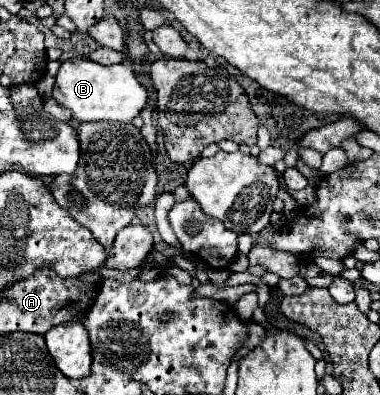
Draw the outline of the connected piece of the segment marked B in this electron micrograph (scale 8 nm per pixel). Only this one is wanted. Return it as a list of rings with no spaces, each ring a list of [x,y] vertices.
[[[71,59],[61,63],[57,73],[57,83],[53,97],[65,107],[71,109],[73,119],[77,121],[119,121],[131,123],[135,115],[147,105],[147,89],[137,79],[135,71],[127,63],[119,65],[99,65],[91,59]]]

